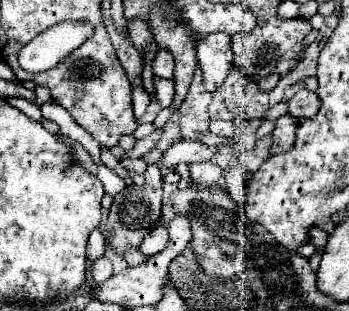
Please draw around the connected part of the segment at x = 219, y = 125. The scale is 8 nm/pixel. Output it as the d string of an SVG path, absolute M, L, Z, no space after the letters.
M211 121L209 131L215 133L215 135L219 135L219 137L231 139L231 137L237 135L237 125L233 121Z

